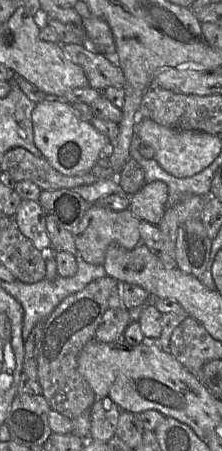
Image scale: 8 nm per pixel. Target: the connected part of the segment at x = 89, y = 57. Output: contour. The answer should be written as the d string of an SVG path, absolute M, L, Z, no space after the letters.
M82 43L63 45L62 49L72 62L83 68L88 86L101 92L108 87L125 88L124 73L112 57L88 50Z

